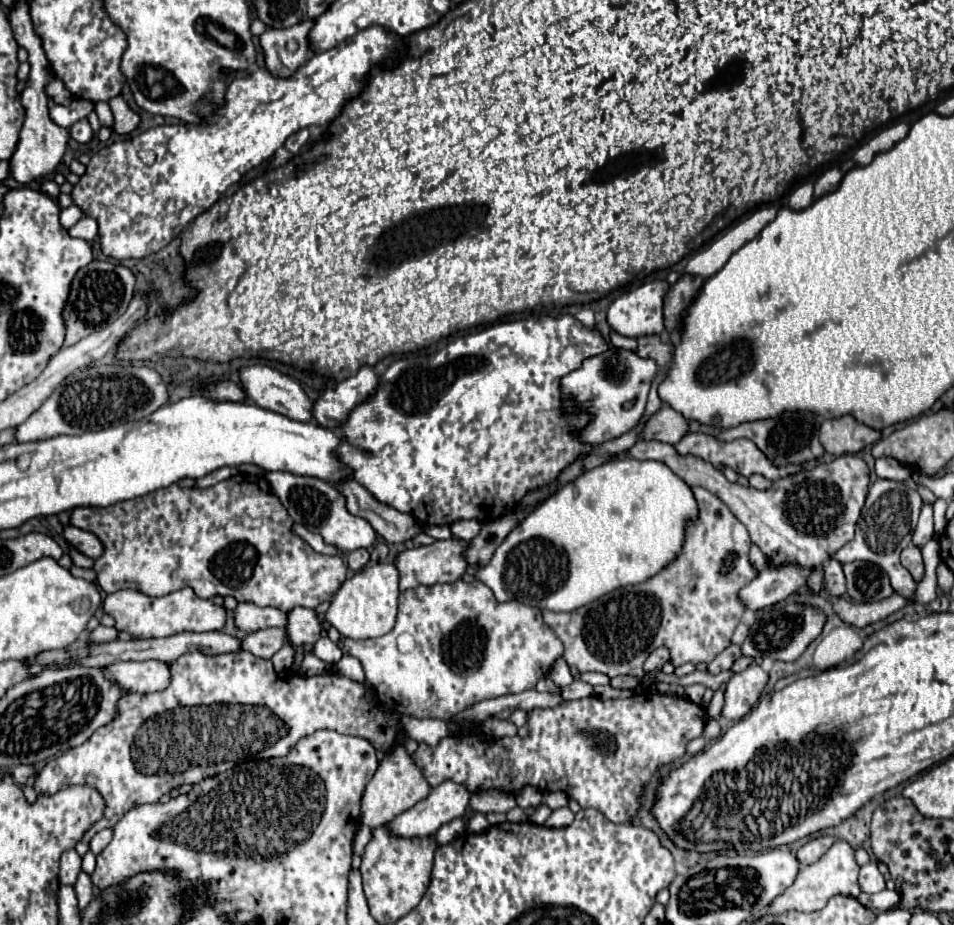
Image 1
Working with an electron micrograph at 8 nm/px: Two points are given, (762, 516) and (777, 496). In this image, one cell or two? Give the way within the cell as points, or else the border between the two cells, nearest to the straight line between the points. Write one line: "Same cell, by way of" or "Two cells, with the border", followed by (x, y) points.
Same cell, by way of (768, 505)

